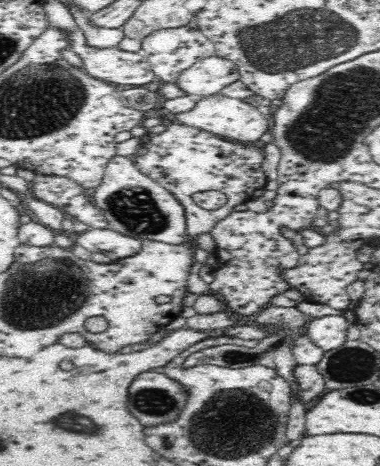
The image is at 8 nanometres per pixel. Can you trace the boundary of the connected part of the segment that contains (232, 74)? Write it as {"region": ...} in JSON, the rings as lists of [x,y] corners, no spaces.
{"region":[[[213,55],[200,60],[178,76],[179,90],[196,99],[218,94],[228,84],[240,80],[234,62]]]}

